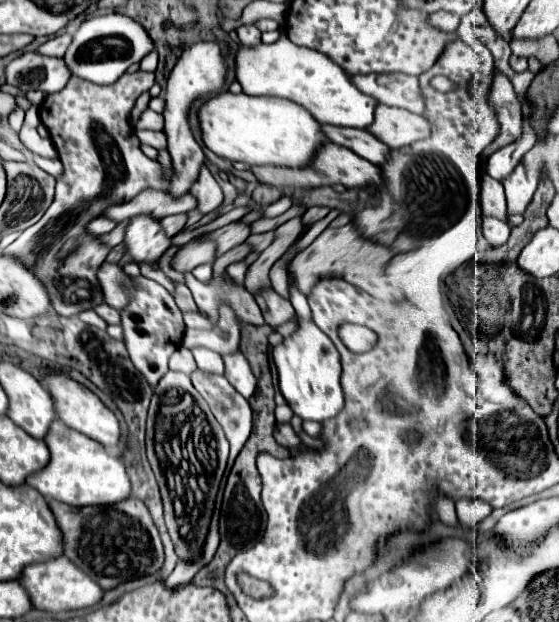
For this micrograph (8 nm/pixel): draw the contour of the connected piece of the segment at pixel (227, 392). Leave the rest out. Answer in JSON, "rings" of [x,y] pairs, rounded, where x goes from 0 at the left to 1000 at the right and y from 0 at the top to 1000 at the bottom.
{"rings":[[[349,595],[349,601],[342,601],[342,614],[352,624],[352,630],[367,640],[381,669],[403,691],[403,701],[413,714],[406,752],[413,752],[417,740],[438,717],[453,688],[449,650],[403,611],[403,605]]]}

